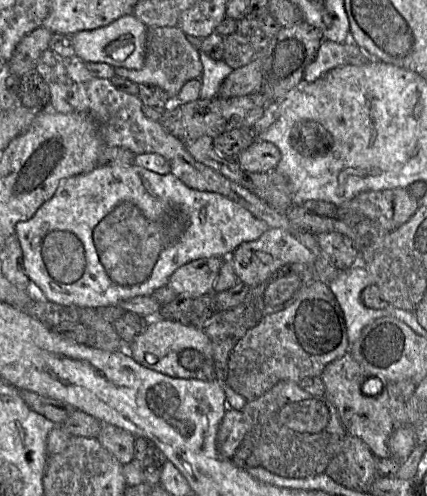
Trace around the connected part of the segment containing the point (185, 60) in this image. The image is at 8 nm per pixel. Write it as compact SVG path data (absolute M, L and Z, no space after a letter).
M177 26L149 27L146 36L146 56L144 66L139 69L115 68L115 75L136 84L156 85L175 101L183 85L201 77L203 66L197 49L187 40L186 34Z

